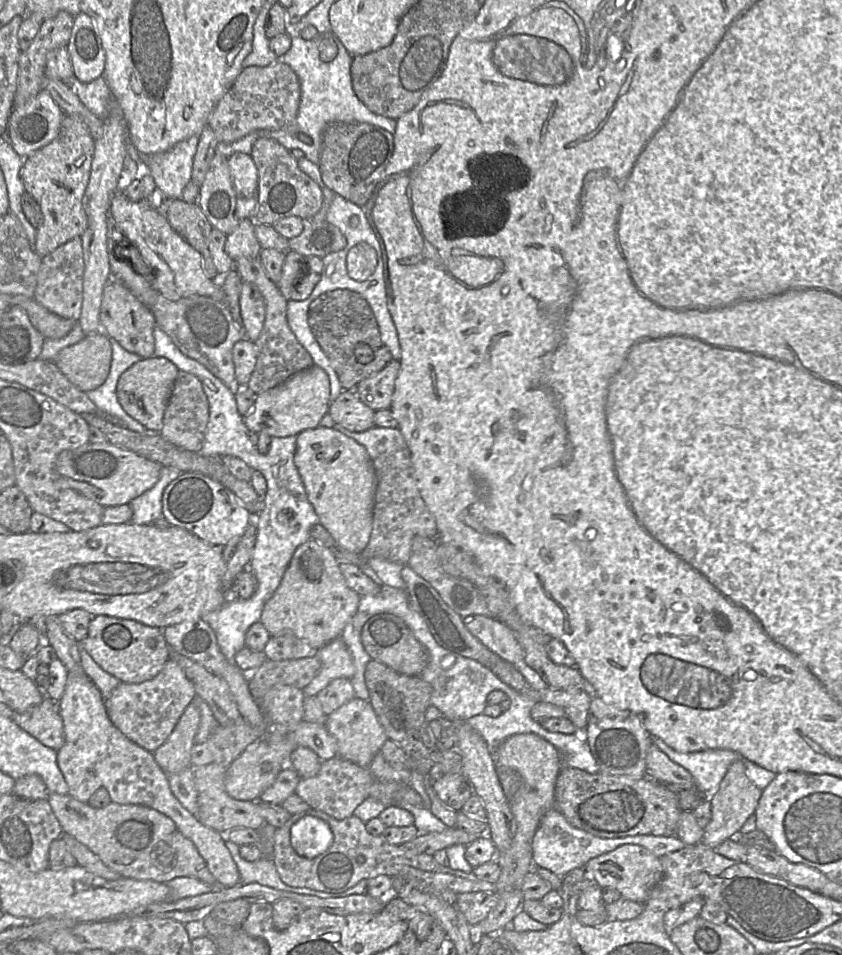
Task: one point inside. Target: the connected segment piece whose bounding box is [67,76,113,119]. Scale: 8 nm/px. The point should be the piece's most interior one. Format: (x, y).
(95, 95)

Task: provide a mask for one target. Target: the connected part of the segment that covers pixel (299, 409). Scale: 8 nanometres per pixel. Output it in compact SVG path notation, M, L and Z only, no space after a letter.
M313 365L258 394L252 409L244 417L244 424L248 431L256 434L267 434L270 437L297 436L307 429L317 427L322 417L328 413L329 405L329 376L321 367Z

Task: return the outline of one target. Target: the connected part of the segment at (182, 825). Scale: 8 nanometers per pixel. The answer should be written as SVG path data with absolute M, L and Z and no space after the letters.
M68 672L64 693L57 702L64 730L64 744L57 750L57 764L68 785L68 794L87 803L97 789L106 788L112 802L143 805L159 811L171 818L178 830L194 843L220 886L241 884L225 834L203 825L183 807L172 793L168 775L155 761L153 752L131 741L112 723L104 699L86 674Z

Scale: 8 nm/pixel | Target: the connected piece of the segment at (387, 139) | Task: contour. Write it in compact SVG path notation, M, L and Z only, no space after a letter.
M333 122L323 132L318 167L327 188L344 199L364 206L382 178L393 154L393 134L368 123Z

